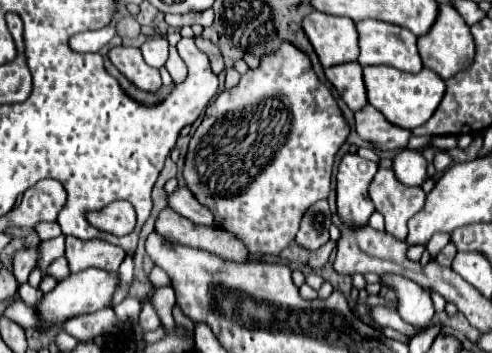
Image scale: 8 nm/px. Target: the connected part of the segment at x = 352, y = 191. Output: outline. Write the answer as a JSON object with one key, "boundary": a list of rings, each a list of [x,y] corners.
{"boundary":[[[345,154],[337,172],[337,213],[345,226],[367,226],[375,206],[367,188],[377,174],[377,164],[357,154]]]}

